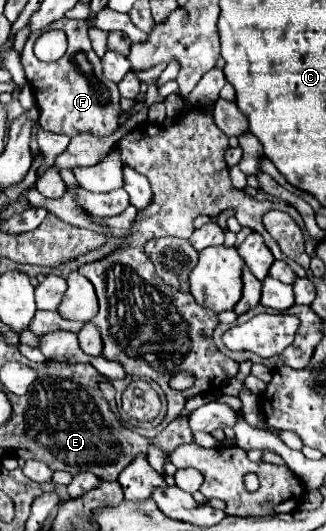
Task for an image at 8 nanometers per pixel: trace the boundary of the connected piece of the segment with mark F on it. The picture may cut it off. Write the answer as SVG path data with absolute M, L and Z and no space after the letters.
M66 17L54 21L50 29L62 29L68 35L68 51L54 63L40 61L34 54L34 41L42 35L42 31L32 33L22 51L22 66L26 71L26 79L32 83L36 103L42 111L40 129L64 135L92 133L92 135L110 135L118 129L120 119L120 93L118 85L106 81L102 77L102 61L94 53L88 37L90 21L70 21Z

